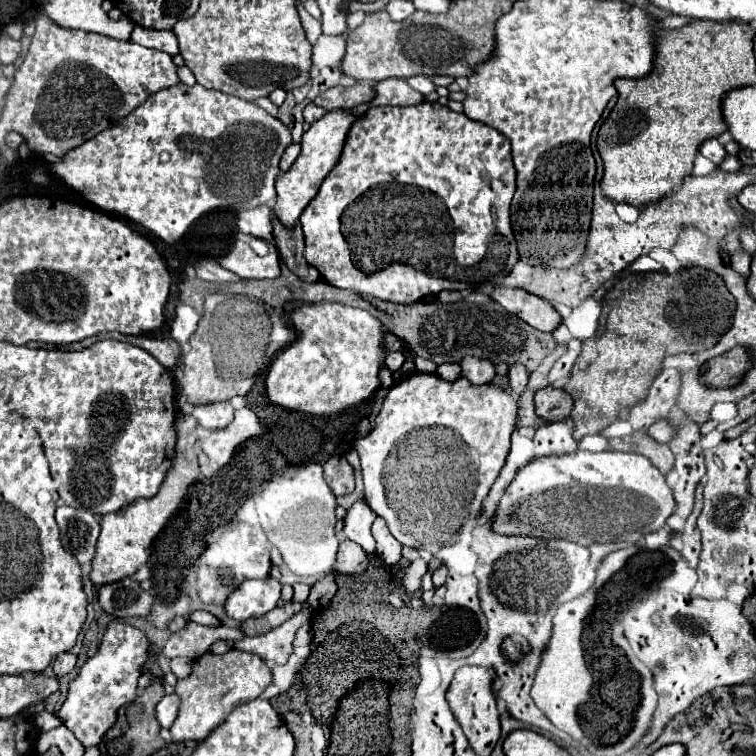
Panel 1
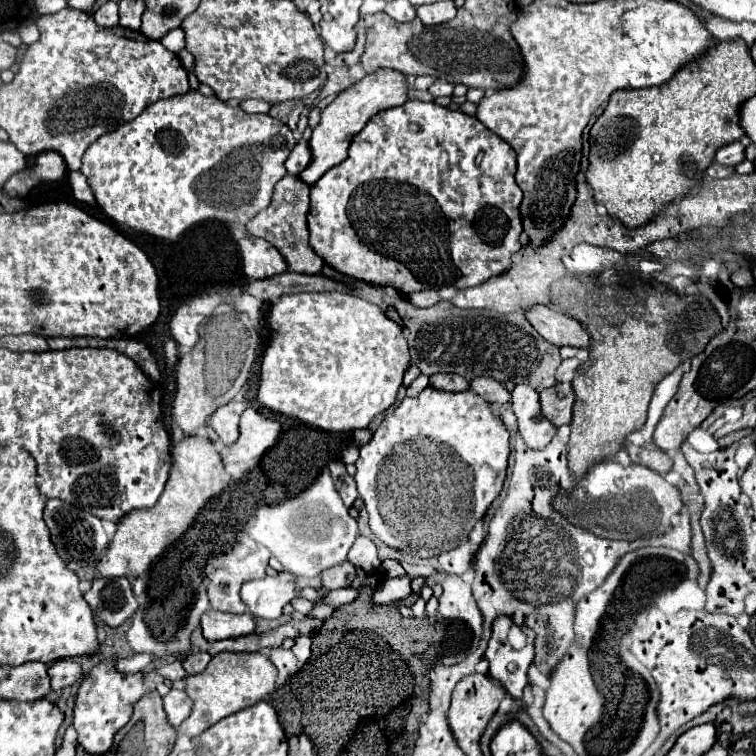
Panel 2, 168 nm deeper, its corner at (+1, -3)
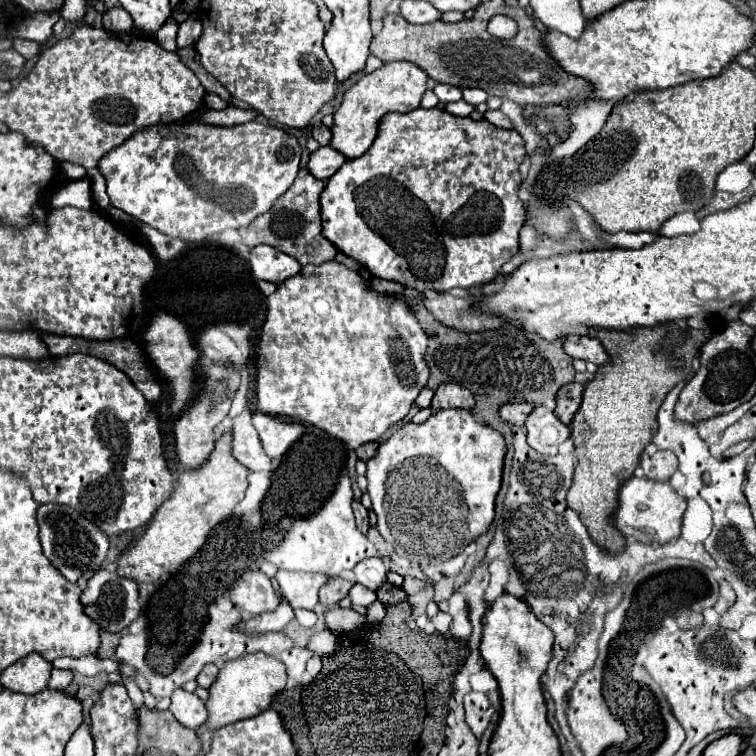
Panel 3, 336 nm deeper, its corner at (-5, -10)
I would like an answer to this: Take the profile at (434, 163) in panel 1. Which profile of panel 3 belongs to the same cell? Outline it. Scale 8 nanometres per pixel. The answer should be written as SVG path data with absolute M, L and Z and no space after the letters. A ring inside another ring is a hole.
M416 108L406 114L386 114L378 122L378 136L374 144L362 154L360 158L346 160L342 168L326 182L326 188L320 194L320 216L322 216L322 236L334 244L336 250L346 254L348 258L356 260L360 266L364 266L372 276L382 280L398 282L406 288L416 288L418 292L436 290L436 292L448 292L452 288L472 288L474 284L490 282L498 276L498 270L502 264L506 264L518 250L520 250L520 238L518 232L522 224L526 222L526 208L524 202L518 198L520 190L520 164L526 158L524 140L516 130L504 130L496 128L494 124L486 120L472 120L472 118L460 118L440 108Z

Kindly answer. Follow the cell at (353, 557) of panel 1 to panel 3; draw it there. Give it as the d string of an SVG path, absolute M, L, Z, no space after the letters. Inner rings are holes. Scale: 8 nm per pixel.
M330 578L324 588L320 588L320 602L324 606L334 606L338 600L342 600L348 590L354 586L354 582L344 580L344 578Z

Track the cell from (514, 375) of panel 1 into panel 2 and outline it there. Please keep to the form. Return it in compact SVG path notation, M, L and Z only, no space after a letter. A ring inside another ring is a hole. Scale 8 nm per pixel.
M516 385L512 391L512 409L526 445L532 449L544 449L556 435L556 427L542 415L540 395L530 385Z

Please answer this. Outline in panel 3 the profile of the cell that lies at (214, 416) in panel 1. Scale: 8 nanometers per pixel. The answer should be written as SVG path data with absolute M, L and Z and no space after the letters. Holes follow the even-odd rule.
M250 410L232 418L232 454L250 472L262 472L272 468L272 460L262 452L260 438L252 426Z

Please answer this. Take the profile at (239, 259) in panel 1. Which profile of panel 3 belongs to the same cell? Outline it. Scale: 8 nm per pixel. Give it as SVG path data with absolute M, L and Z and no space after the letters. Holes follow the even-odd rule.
M260 244L260 246L252 248L250 266L252 266L252 272L256 278L276 282L276 284L282 284L284 280L296 276L302 268L298 264L298 260L294 260L292 256L276 250L268 244Z

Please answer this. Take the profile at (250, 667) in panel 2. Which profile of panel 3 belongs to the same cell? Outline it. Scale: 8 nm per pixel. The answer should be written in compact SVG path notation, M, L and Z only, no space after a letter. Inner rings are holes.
M264 652L228 660L224 664L224 668L218 672L214 684L208 688L208 692L210 692L210 696L206 700L208 720L204 722L204 726L200 726L196 730L198 736L202 736L204 730L218 730L226 724L232 724L232 722L238 722L244 718L252 718L252 716L264 712L270 706L270 702L274 700L274 696L284 690L284 684L286 684L284 664L280 660L266 656Z

